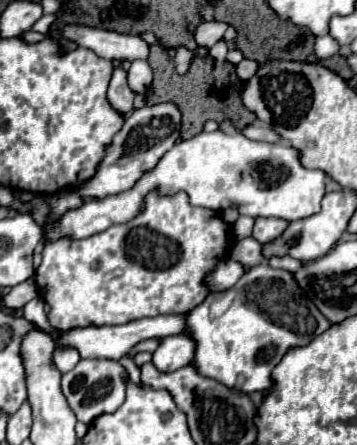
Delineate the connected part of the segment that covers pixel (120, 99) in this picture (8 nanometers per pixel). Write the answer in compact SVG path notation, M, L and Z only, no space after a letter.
M116 67L112 73L112 81L108 87L108 101L110 105L118 111L118 113L128 113L132 111L132 103L134 103L134 93L130 91L128 83L126 83L126 71L122 67Z

